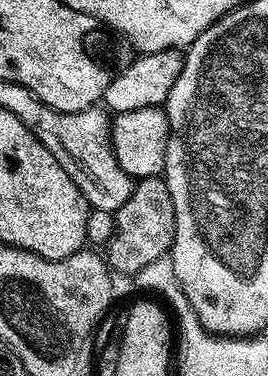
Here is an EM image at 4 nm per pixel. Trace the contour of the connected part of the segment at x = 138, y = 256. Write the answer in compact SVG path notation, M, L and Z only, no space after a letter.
M162 176L138 180L129 200L115 213L115 228L105 245L107 266L116 276L134 277L145 265L164 258L175 240L176 215L172 194Z

